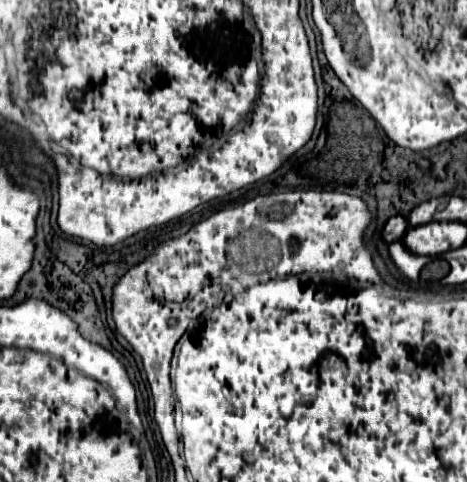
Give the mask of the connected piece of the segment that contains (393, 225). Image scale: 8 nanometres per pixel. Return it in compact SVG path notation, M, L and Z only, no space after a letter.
M395 216L395 218L391 218L391 220L385 224L385 228L383 228L383 238L385 238L385 242L401 240L401 238L405 236L407 228L409 228L409 224L407 224L407 218L405 218L405 216Z

